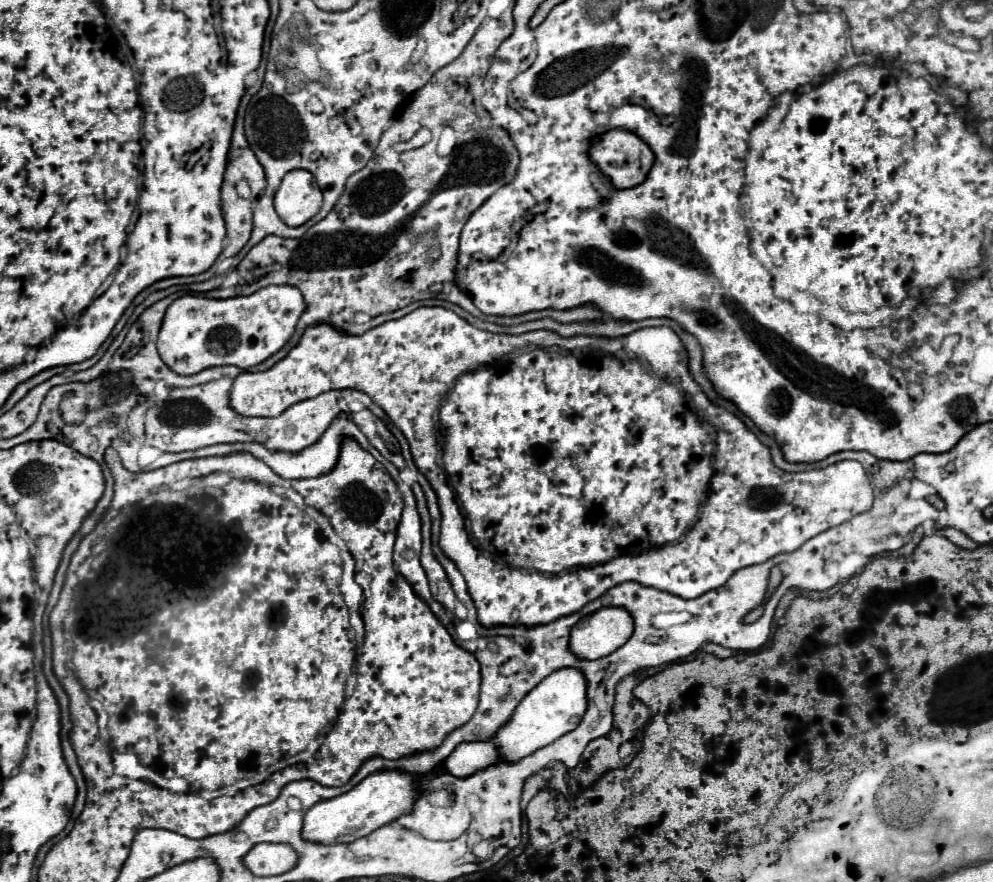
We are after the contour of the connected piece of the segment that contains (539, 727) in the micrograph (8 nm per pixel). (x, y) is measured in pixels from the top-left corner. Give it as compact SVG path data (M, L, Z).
M574 668L556 670L520 700L520 704L516 706L508 722L500 726L494 736L490 736L488 740L478 740L478 742L460 742L452 750L452 754L442 762L442 770L456 778L468 778L488 766L498 764L498 760L518 762L524 756L552 744L566 732L574 730L578 722L582 720L586 706L588 706L586 680L582 672L576 672Z

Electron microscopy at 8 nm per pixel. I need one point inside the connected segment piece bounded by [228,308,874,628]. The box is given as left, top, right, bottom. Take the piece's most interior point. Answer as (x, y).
(564, 458)

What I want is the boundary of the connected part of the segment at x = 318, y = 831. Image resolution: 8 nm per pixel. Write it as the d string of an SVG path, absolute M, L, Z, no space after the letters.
M378 770L358 782L350 792L314 804L304 816L304 838L316 840L320 844L352 842L356 838L368 836L384 824L398 820L404 814L410 814L418 796L420 790L414 774L402 770Z

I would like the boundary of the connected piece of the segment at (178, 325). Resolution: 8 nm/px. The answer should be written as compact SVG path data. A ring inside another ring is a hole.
M272 284L250 296L228 299L186 294L176 298L166 310L156 342L158 354L174 372L182 376L224 364L234 364L242 370L248 370L284 348L306 308L308 306L302 292L288 284Z

